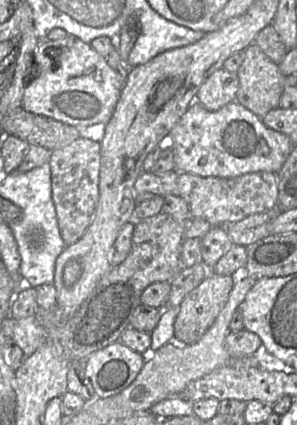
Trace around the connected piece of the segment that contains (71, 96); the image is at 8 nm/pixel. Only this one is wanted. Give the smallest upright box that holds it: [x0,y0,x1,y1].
[23,34,125,136]

